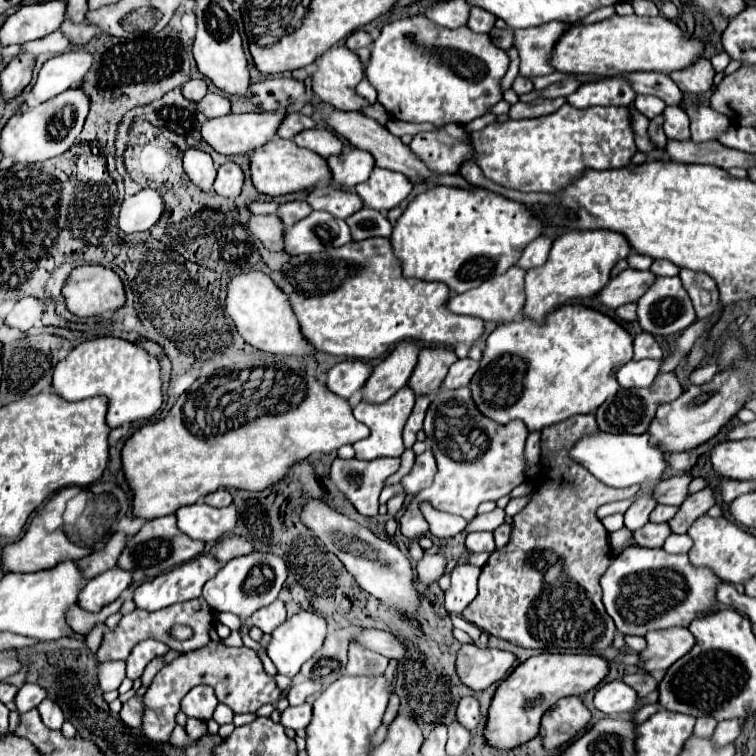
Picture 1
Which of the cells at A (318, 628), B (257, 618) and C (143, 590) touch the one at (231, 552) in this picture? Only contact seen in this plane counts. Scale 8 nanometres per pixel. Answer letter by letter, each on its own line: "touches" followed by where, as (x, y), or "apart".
A: apart
B: apart
C: touches (215, 559)

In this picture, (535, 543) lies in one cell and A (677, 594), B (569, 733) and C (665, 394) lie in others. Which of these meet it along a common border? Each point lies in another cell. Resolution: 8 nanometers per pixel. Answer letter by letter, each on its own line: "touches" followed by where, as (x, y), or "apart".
A: touches (601, 598)
B: apart
C: touches (596, 422)

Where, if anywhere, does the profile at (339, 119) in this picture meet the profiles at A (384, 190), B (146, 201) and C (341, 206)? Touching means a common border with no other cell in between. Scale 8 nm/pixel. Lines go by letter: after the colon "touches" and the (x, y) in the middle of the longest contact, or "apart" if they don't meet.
A: touches (396, 172)
B: apart
C: apart

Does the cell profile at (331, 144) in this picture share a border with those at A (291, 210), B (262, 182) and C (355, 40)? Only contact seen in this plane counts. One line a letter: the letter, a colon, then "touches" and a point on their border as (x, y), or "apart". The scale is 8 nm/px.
A: apart
B: touches (309, 149)
C: apart

